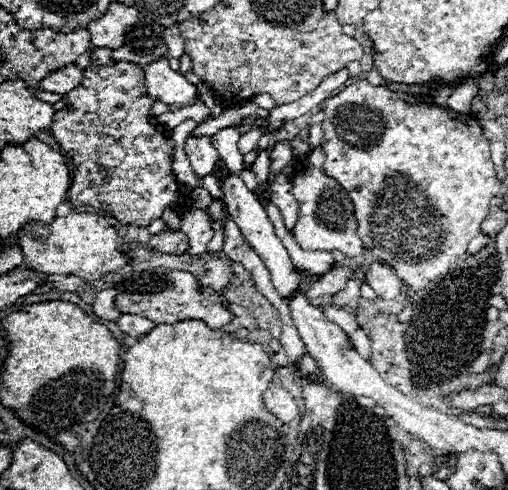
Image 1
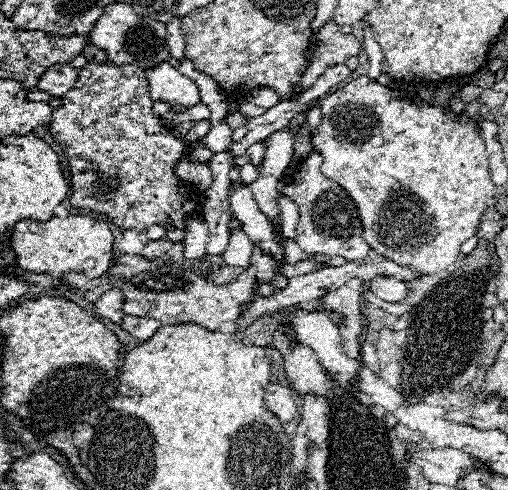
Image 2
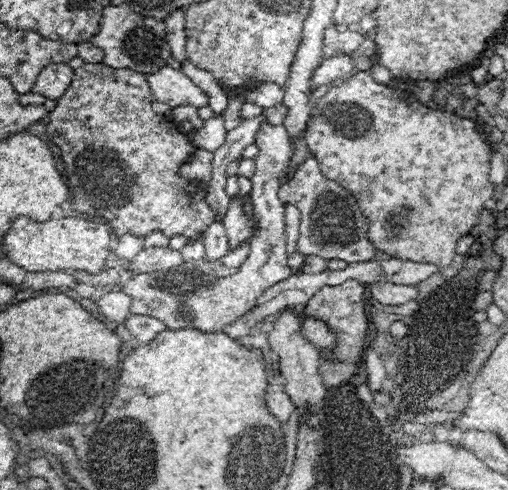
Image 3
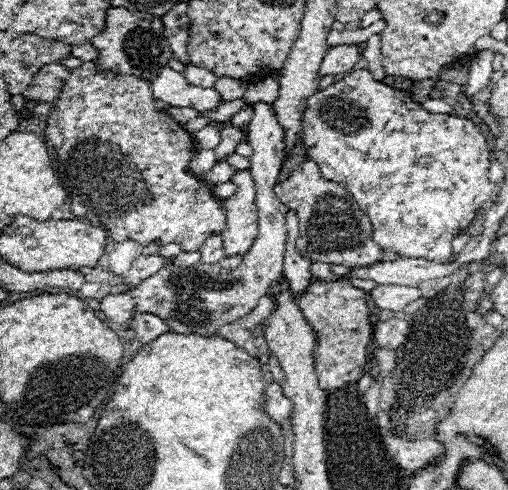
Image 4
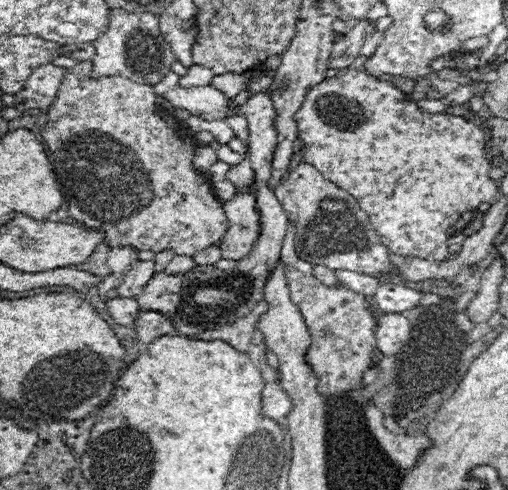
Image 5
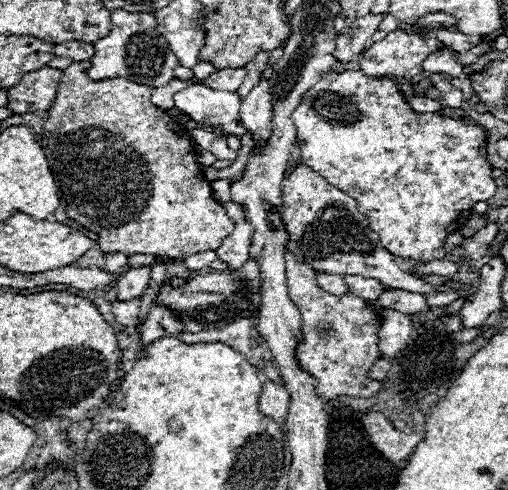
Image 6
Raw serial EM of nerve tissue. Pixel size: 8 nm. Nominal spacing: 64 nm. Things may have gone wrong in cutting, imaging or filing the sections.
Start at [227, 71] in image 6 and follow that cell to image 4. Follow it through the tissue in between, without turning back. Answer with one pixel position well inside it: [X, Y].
[230, 90]

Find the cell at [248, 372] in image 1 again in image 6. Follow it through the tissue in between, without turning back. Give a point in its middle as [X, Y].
[186, 428]

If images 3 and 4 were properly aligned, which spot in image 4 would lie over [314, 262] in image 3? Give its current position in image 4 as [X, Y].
[314, 262]

